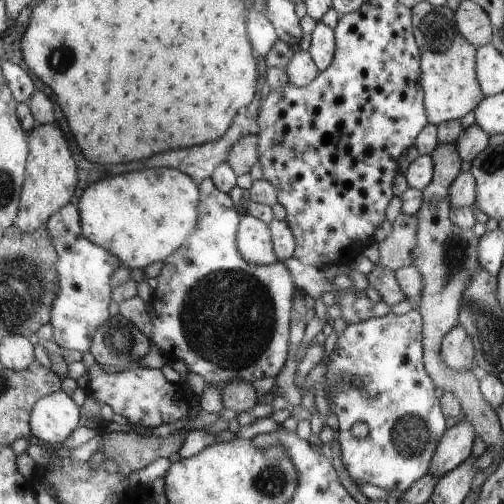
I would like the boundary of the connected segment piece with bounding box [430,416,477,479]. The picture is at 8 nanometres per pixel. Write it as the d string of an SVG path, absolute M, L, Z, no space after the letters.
M462 416L460 420L461 422L442 436L430 464L430 472L436 474L439 479L452 472L472 455L472 446L477 432L468 418Z

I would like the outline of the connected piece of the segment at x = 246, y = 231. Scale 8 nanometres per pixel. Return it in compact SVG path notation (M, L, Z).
M249 214L242 215L237 247L250 264L270 265L279 261L269 225Z

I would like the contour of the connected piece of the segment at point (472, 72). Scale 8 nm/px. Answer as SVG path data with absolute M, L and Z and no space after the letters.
M420 1L413 6L412 13L413 33L420 51L421 85L427 120L435 126L460 120L484 98L476 74L477 48L462 38L454 22L454 11L446 5L436 8L428 2Z

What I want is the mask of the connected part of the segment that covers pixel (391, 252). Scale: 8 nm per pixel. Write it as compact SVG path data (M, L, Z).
M400 213L393 223L393 231L384 240L377 242L379 260L388 270L400 270L414 264L411 249L416 246L418 220L416 215Z

